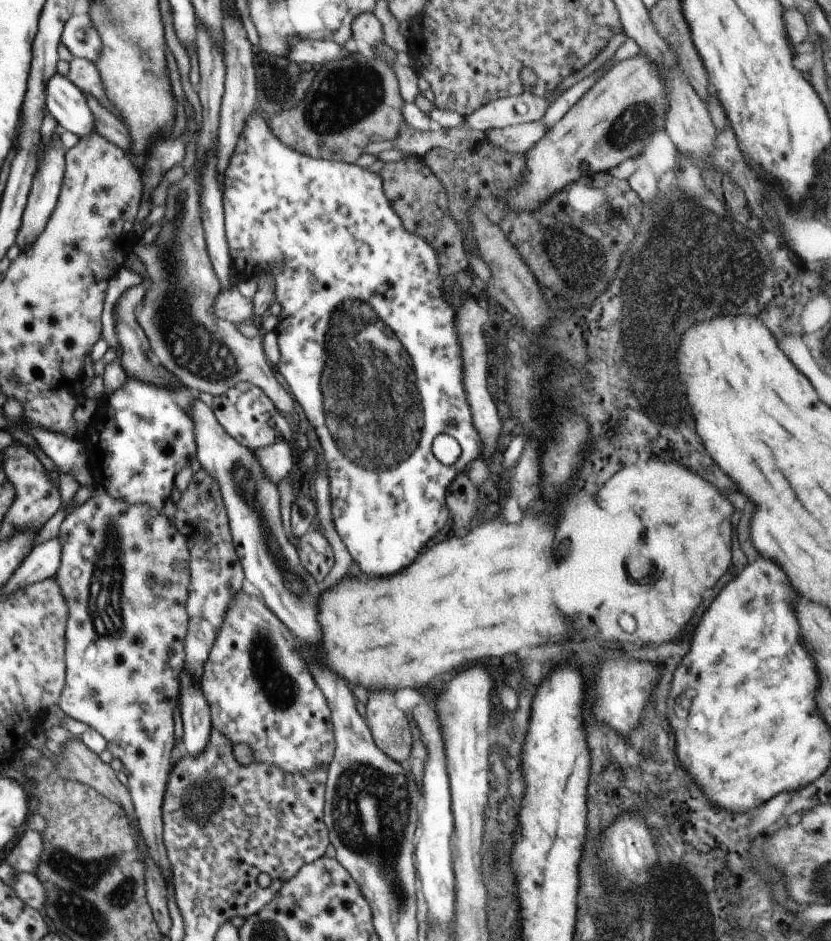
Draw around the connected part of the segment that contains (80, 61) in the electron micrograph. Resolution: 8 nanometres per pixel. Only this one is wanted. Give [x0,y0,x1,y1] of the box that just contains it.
[67,57,119,118]

